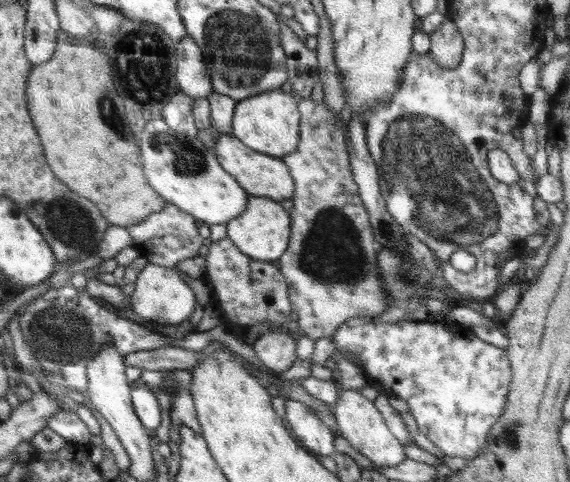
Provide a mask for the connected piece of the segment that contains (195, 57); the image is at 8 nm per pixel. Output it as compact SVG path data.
M187 35L177 42L175 58L175 78L181 91L194 99L209 96L213 92L212 80L200 46Z

